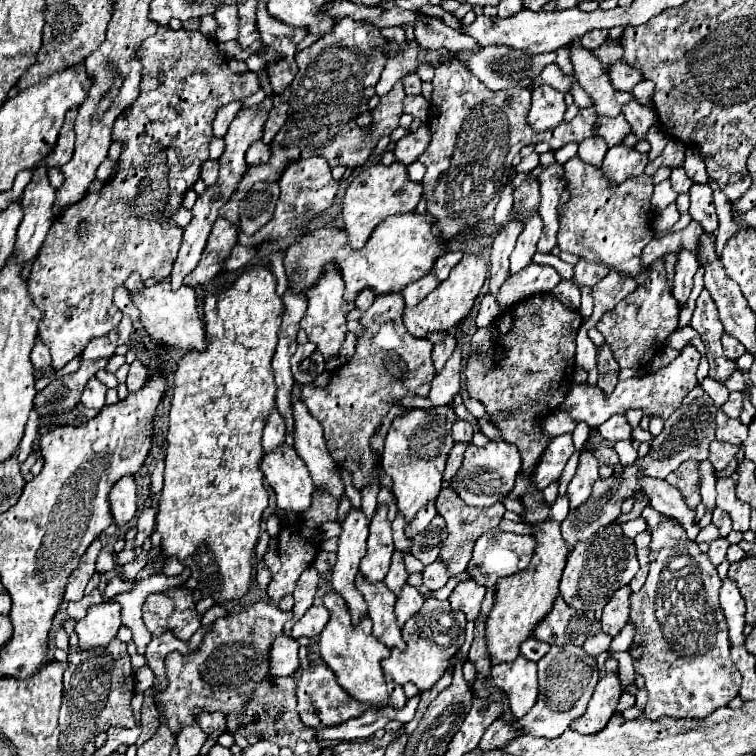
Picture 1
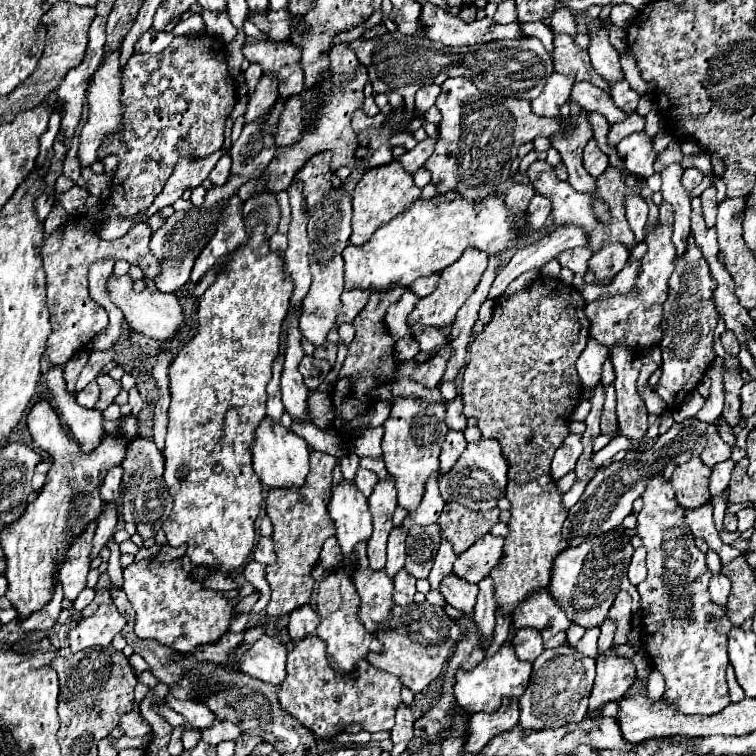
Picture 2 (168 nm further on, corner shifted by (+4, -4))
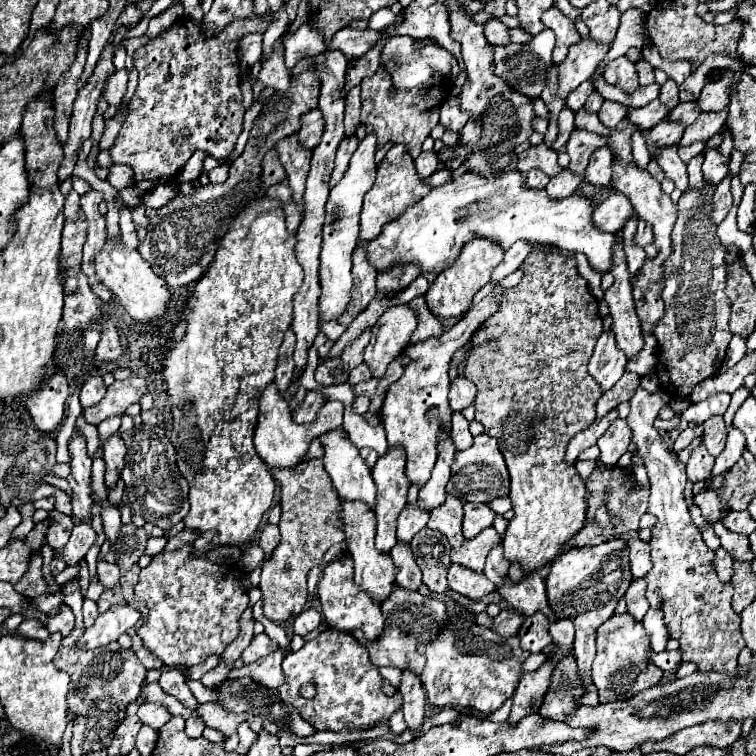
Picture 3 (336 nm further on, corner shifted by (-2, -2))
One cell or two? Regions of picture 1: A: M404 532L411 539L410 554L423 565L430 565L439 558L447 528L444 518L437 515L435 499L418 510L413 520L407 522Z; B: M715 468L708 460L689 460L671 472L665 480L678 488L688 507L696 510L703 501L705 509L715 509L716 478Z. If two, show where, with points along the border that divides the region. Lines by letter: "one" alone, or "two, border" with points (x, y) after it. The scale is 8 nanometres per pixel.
A: two, border (436, 514), (423, 529), (410, 538)
B: two, border (700, 461), (698, 466), (700, 475), (699, 490), (702, 500)

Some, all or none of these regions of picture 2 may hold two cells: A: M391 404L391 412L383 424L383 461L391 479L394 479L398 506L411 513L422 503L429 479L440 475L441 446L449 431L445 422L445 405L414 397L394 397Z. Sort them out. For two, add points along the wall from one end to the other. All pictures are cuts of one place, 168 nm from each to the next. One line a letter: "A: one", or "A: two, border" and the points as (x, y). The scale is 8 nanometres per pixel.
A: one

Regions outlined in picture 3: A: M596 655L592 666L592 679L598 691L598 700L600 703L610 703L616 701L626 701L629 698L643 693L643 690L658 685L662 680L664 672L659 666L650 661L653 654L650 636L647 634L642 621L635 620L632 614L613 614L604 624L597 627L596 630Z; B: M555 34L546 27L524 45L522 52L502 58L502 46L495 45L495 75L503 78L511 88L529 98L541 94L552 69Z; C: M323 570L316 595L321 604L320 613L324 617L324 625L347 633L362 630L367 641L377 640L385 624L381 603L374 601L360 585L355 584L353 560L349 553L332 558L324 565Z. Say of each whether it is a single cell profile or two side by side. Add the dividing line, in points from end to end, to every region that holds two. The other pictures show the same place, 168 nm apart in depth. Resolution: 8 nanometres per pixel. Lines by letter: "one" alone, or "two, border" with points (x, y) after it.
A: one
B: one
C: one

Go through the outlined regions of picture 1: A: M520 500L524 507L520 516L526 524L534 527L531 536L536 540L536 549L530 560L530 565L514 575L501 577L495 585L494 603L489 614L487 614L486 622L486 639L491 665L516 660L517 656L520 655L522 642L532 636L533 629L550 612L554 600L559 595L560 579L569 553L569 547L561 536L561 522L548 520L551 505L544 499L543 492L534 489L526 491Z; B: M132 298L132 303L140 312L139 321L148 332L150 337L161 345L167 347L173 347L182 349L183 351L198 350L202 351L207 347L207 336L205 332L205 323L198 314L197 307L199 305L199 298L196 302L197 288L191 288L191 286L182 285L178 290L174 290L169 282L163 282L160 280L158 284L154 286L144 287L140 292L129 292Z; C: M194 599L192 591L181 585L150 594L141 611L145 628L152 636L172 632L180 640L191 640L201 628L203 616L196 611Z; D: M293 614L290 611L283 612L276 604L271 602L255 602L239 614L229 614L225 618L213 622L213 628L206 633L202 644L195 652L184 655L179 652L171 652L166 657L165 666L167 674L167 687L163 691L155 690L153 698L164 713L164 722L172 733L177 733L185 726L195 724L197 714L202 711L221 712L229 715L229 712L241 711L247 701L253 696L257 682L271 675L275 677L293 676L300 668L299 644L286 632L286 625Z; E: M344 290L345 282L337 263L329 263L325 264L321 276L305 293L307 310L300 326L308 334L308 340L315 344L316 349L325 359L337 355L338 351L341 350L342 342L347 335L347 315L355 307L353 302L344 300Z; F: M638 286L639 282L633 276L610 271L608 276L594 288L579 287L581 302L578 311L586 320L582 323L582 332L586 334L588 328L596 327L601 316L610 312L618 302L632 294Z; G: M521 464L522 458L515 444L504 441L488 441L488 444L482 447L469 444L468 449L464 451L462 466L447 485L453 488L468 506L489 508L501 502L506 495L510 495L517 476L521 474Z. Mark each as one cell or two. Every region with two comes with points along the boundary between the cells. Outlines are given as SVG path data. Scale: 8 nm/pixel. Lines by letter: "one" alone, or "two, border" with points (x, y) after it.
A: one
B: one
C: one
D: two, border (286, 633), (278, 636), (269, 646), (269, 674)
E: one
F: two, border (592, 289), (590, 292), (593, 300), (592, 311), (586, 321)
G: one

